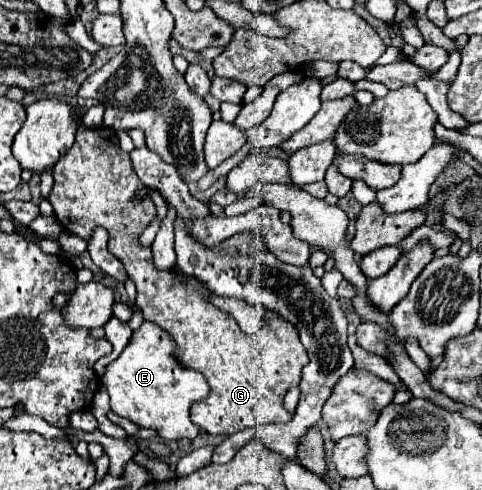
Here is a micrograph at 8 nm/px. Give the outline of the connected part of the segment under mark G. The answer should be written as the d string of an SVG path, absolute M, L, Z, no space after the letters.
M75 107L75 117L77 117L77 135L73 147L57 161L53 167L53 191L47 197L55 209L55 217L59 219L61 227L83 241L91 239L91 231L95 227L103 227L109 233L109 251L115 255L127 269L129 279L137 287L137 303L143 309L145 321L157 323L161 329L165 329L177 343L177 357L181 359L183 365L201 371L209 383L209 395L207 399L194 404L190 410L190 418L195 425L199 425L203 431L211 435L231 435L247 427L261 427L267 423L287 423L291 419L291 413L287 413L281 405L285 393L291 387L297 387L301 381L301 369L309 363L309 355L299 339L299 333L295 331L293 323L287 323L287 319L279 319L275 311L267 311L267 319L261 327L259 333L247 335L239 331L239 325L235 319L219 307L211 305L211 291L199 283L199 279L191 279L191 275L183 275L177 267L171 269L157 269L153 263L151 247L143 247L139 243L139 237L143 229L157 217L155 203L151 195L145 195L143 199L137 197L141 189L145 189L143 183L139 183L139 177L135 175L131 167L131 159L127 151L121 151L119 139L115 131L103 127L103 129L87 129L83 127L81 119L85 115L85 107Z

